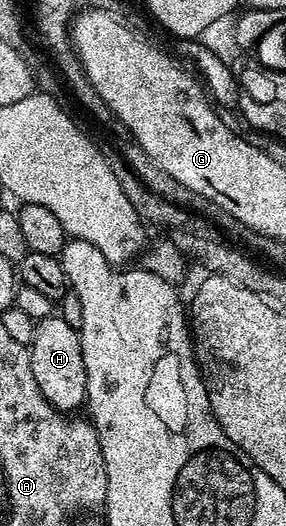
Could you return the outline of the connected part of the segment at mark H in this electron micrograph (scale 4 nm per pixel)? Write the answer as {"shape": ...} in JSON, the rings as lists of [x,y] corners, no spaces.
{"shape":[[[59,316],[41,318],[34,328],[34,340],[30,347],[30,368],[42,396],[54,409],[61,412],[76,412],[85,405],[88,389],[86,388],[86,364],[82,360],[80,332],[66,324]]]}

